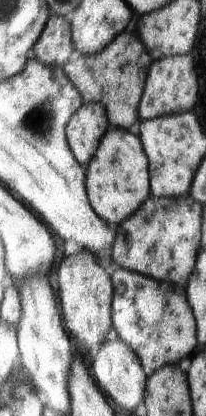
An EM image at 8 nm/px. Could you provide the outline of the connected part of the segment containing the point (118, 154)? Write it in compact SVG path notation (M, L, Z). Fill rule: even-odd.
M109 127L86 169L85 185L91 207L112 228L131 217L149 199L149 161L135 129Z

